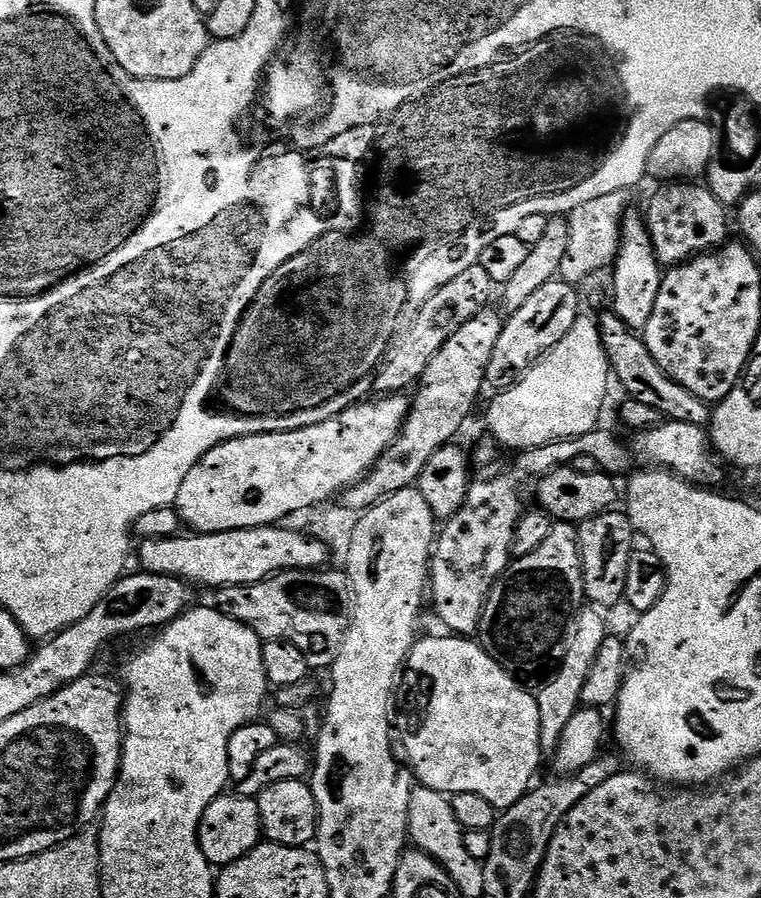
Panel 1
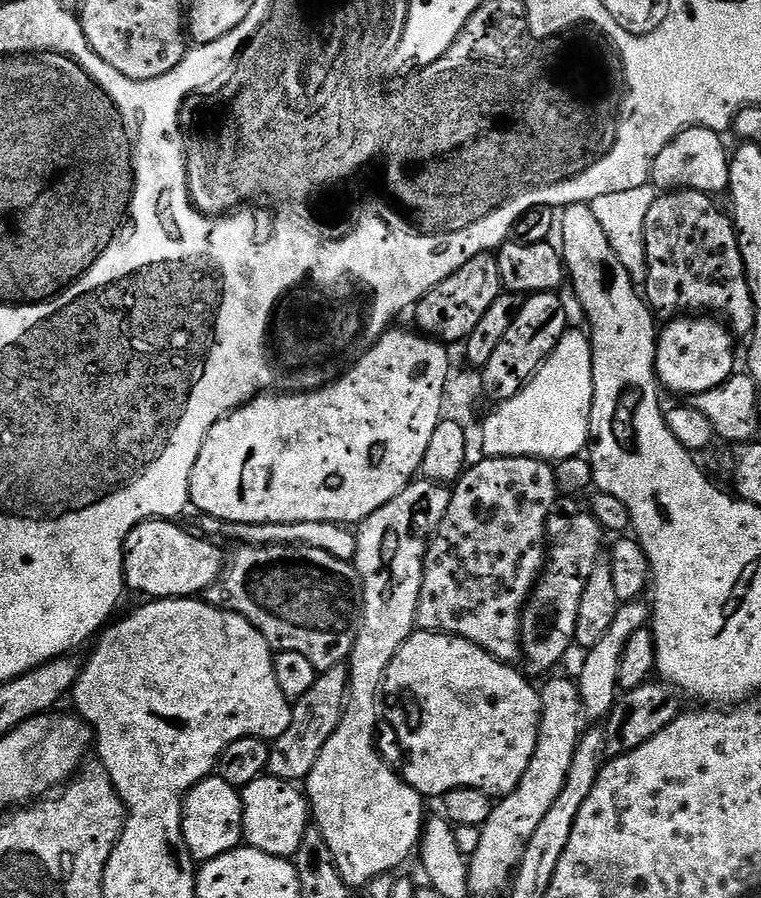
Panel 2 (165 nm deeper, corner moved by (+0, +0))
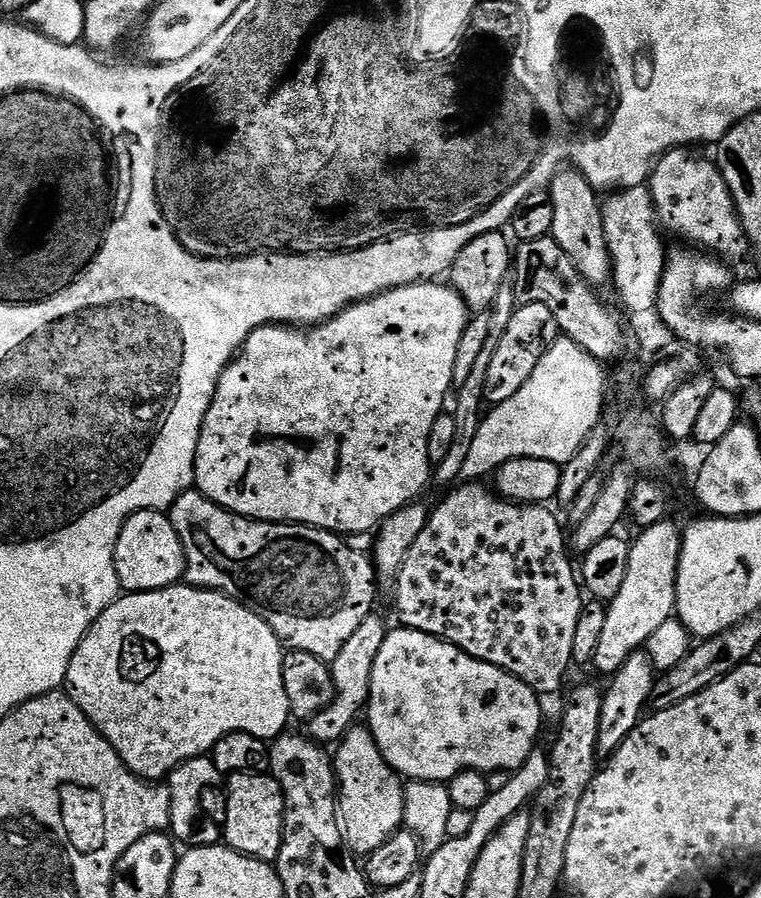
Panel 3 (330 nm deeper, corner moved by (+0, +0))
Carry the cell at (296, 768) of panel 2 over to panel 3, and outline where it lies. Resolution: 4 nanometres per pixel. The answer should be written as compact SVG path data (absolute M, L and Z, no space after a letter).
M373 612L368 615L355 630L353 637L342 646L342 651L338 658L331 661L332 681L335 684L336 696L326 710L322 710L318 715L307 721L306 732L311 739L321 746L335 745L343 740L348 729L361 719L362 711L367 707L369 698L370 682L373 676L374 661L378 658L378 652L382 648L382 643L388 633L388 625L379 617L379 613Z

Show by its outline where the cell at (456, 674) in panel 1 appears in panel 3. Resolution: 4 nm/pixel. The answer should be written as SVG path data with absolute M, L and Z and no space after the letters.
M396 626L387 633L374 661L366 707L366 727L372 732L384 761L409 781L453 780L460 772L511 774L526 762L540 736L541 697L514 674L466 654L413 628Z

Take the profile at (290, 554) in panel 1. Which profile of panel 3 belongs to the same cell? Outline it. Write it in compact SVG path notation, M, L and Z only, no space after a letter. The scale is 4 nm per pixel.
M148 508L144 512L135 512L122 526L122 534L118 534L118 546L114 546L114 570L118 574L120 587L125 593L153 592L179 584L183 581L185 566L184 547L174 526L163 511Z

